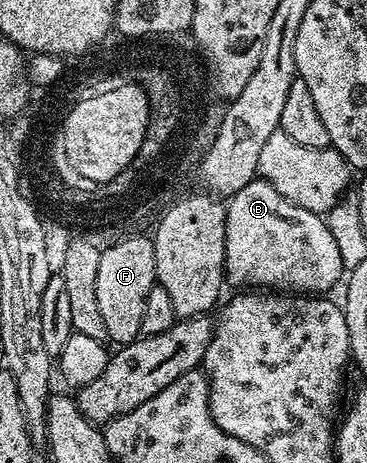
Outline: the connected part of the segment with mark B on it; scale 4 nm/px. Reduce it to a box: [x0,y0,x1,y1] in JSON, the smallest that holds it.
[224,178,345,296]

